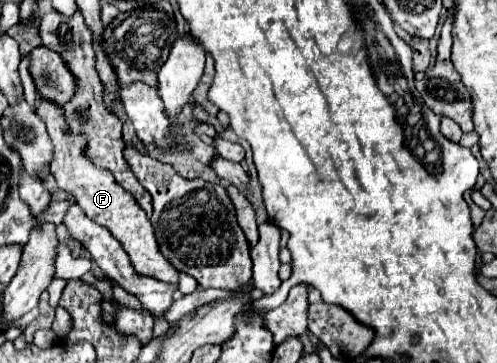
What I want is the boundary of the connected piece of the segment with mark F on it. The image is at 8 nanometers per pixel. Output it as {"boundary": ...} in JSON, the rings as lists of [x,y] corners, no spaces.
{"boundary":[[[40,99],[40,109],[36,109],[36,113],[46,123],[46,129],[48,129],[52,147],[54,147],[50,171],[52,171],[58,187],[68,191],[70,195],[74,195],[76,203],[82,207],[82,211],[92,221],[96,221],[98,225],[112,231],[112,235],[122,243],[124,251],[130,255],[130,261],[138,273],[156,277],[166,283],[176,283],[178,271],[160,253],[158,243],[154,239],[154,229],[146,217],[146,211],[140,209],[136,199],[132,199],[132,195],[128,195],[128,191],[124,191],[116,183],[116,179],[110,175],[110,171],[100,169],[92,163],[92,159],[86,155],[84,135],[72,135],[68,121],[64,117],[64,109],[60,105],[56,105],[54,101]]]}

